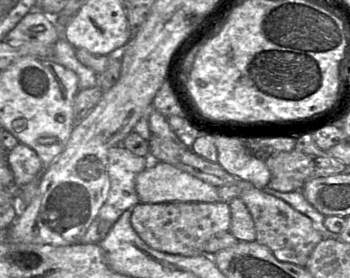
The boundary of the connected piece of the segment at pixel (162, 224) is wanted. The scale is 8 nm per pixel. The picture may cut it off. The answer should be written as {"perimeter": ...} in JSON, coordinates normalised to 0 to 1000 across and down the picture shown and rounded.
{"perimeter":[[[629,723],[394,730],[374,763],[374,809],[420,881],[463,906],[526,921],[574,917],[580,874],[629,831],[651,831],[657,806],[654,730]]]}

